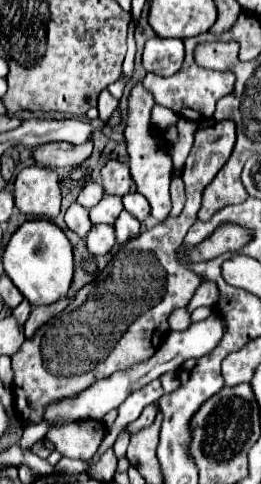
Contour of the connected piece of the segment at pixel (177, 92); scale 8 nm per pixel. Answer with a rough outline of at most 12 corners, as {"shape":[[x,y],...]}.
{"shape":[[186,39],[178,73],[146,73],[156,103],[184,119],[212,119],[218,99],[232,93],[232,71],[204,69]]}

